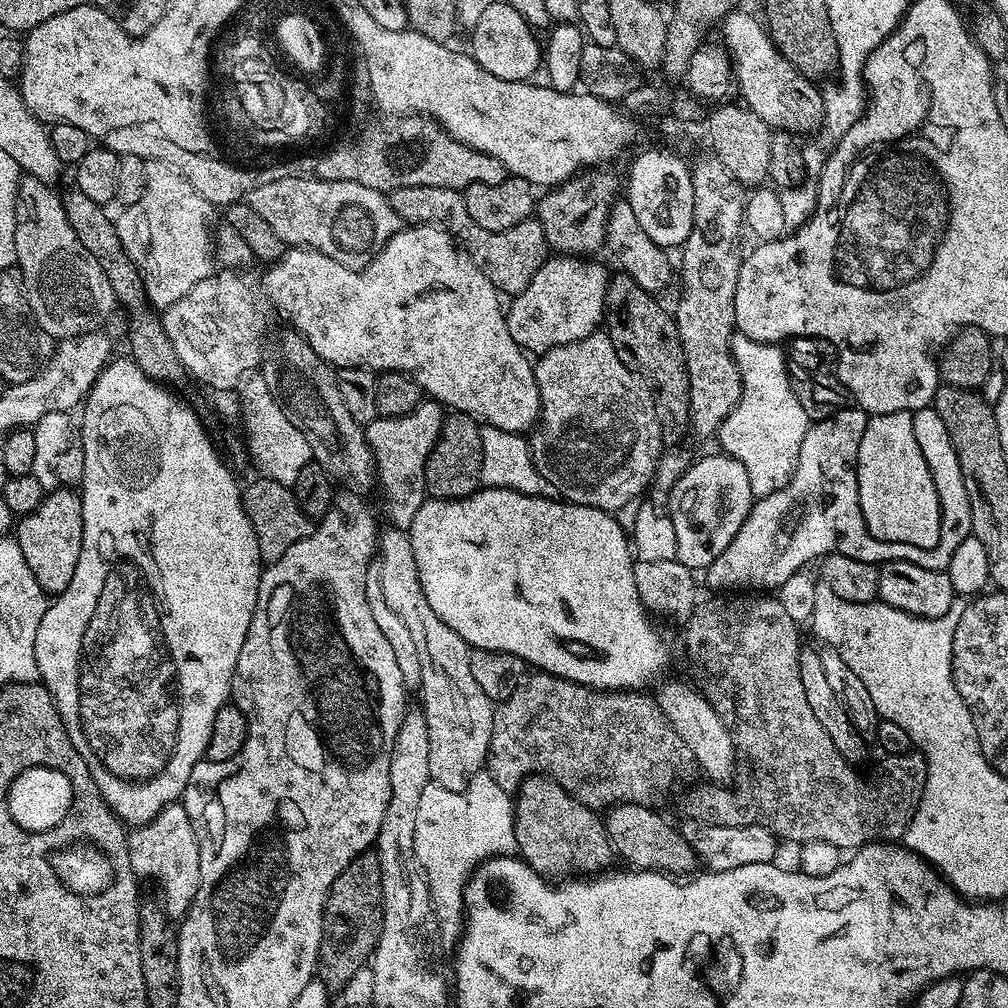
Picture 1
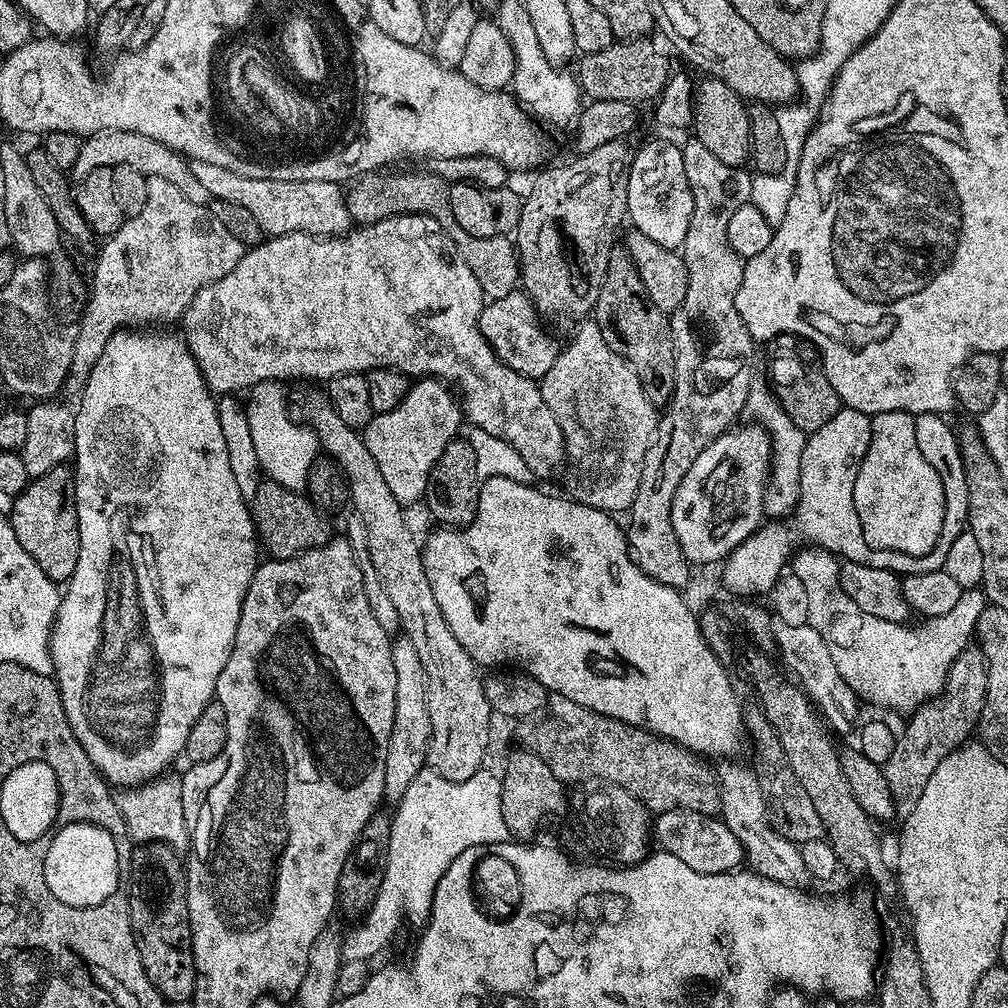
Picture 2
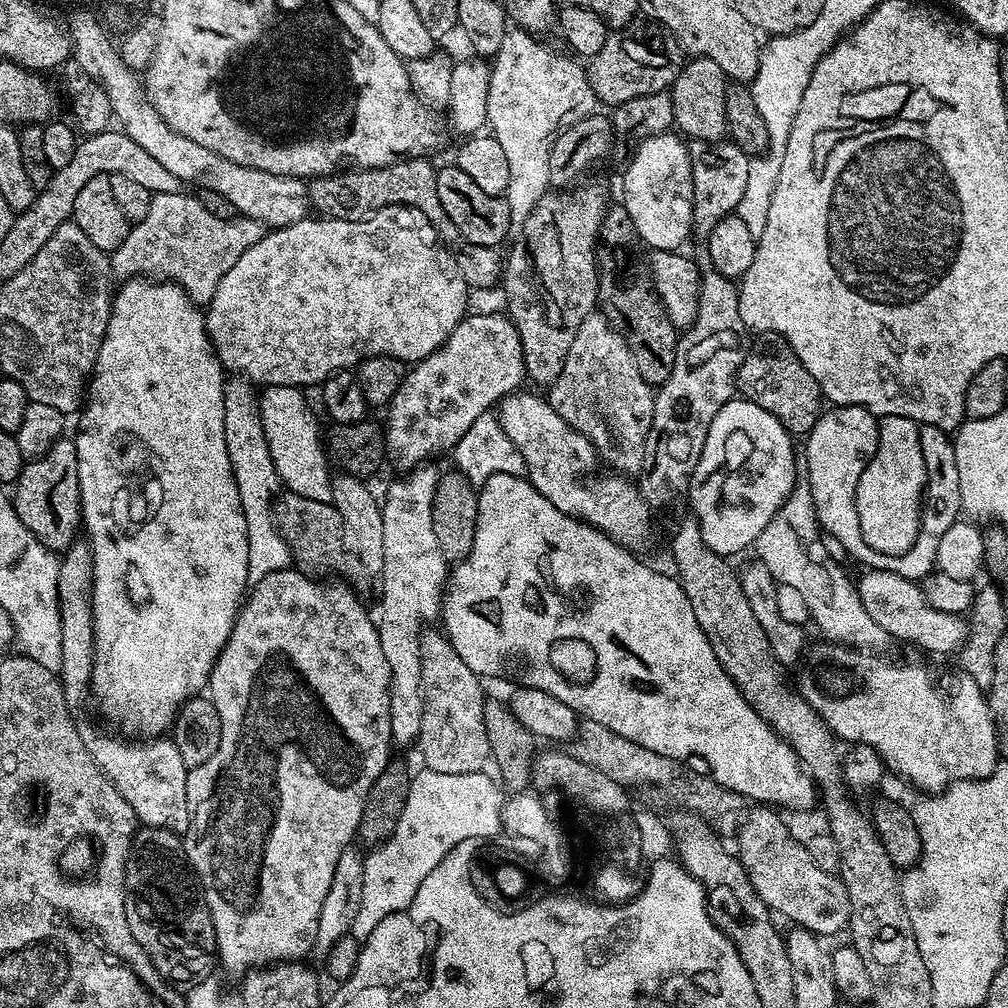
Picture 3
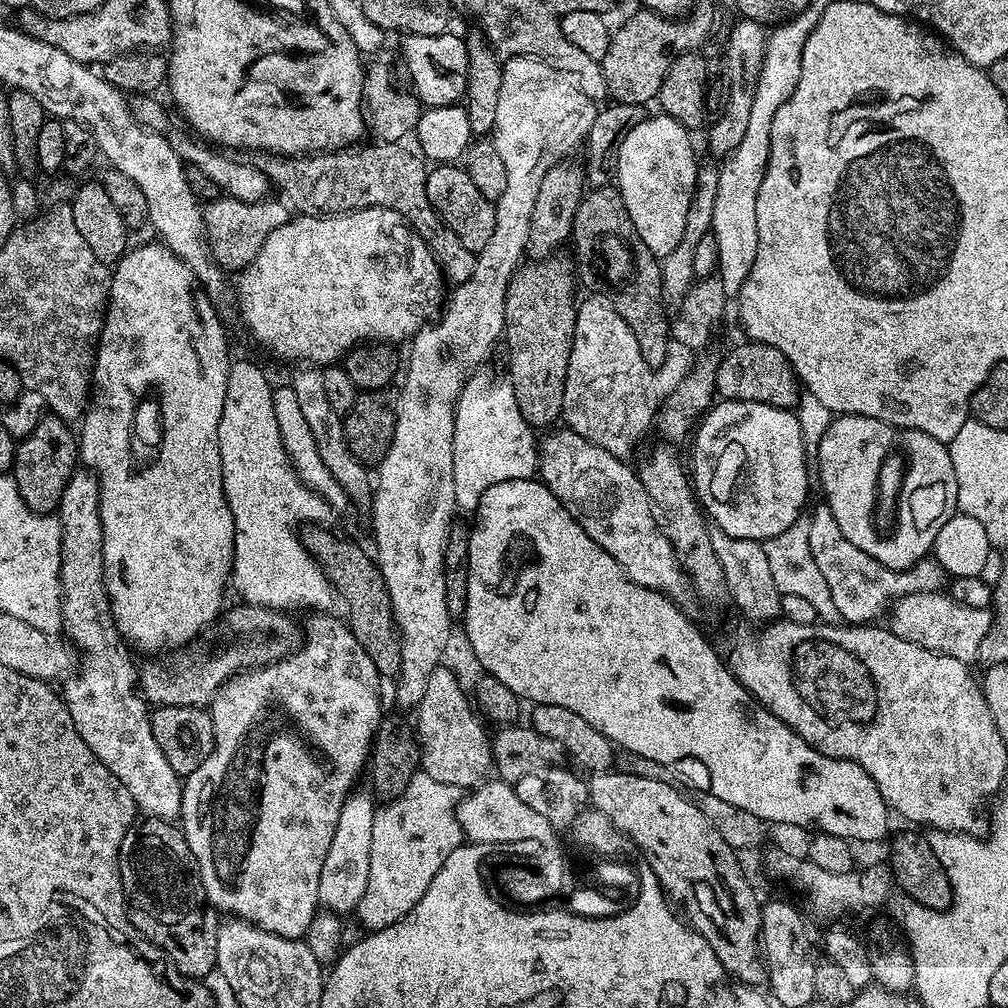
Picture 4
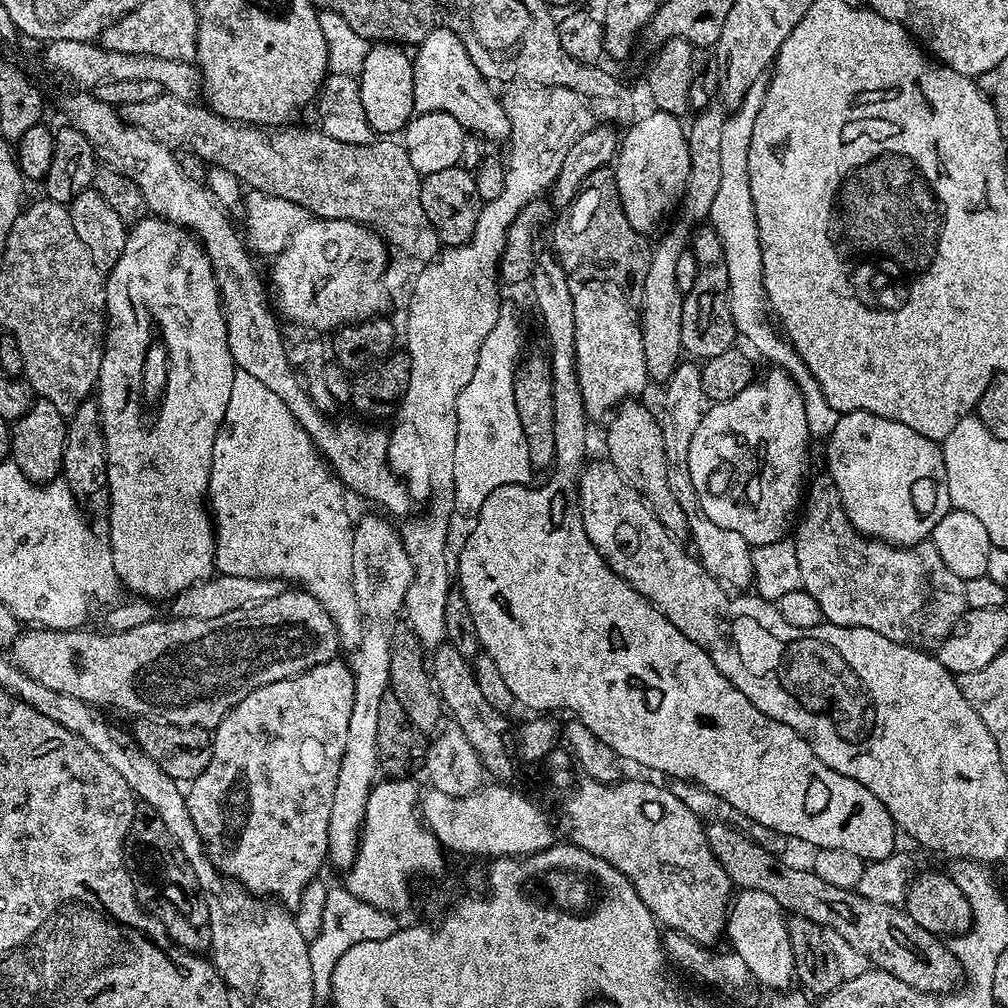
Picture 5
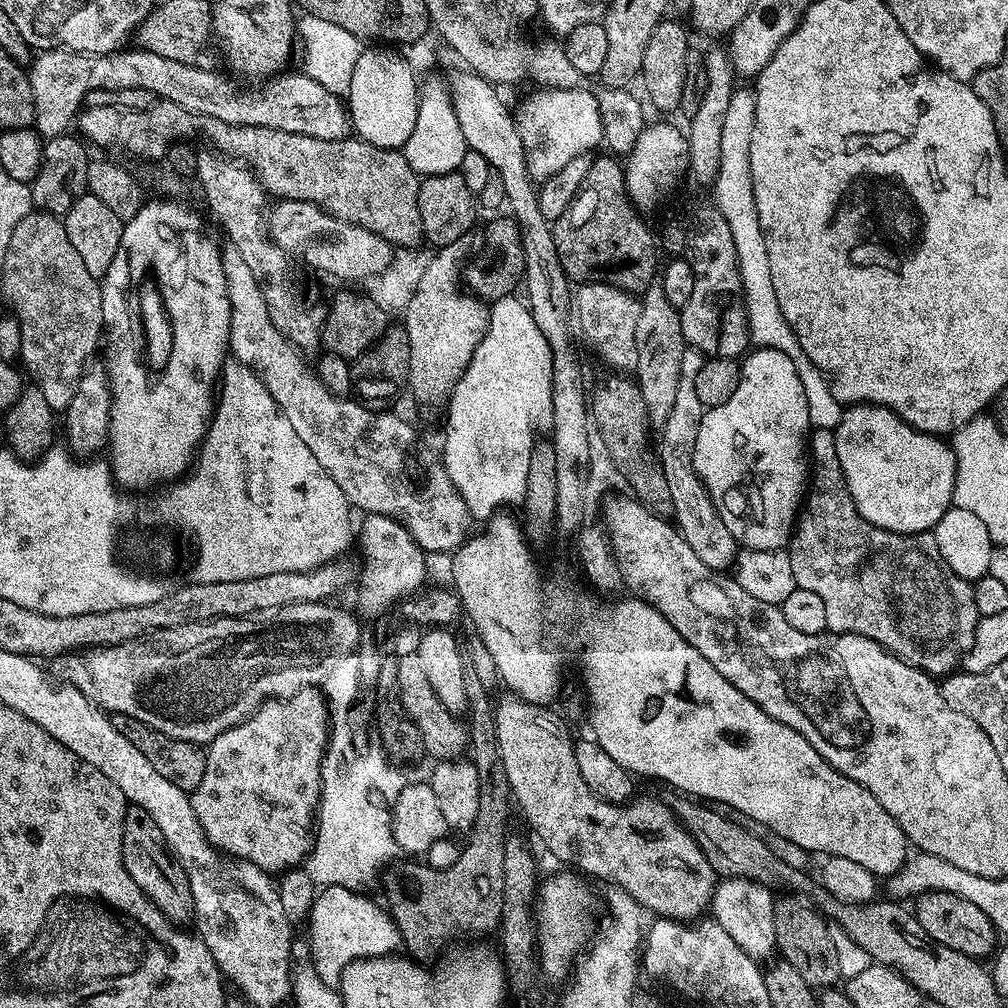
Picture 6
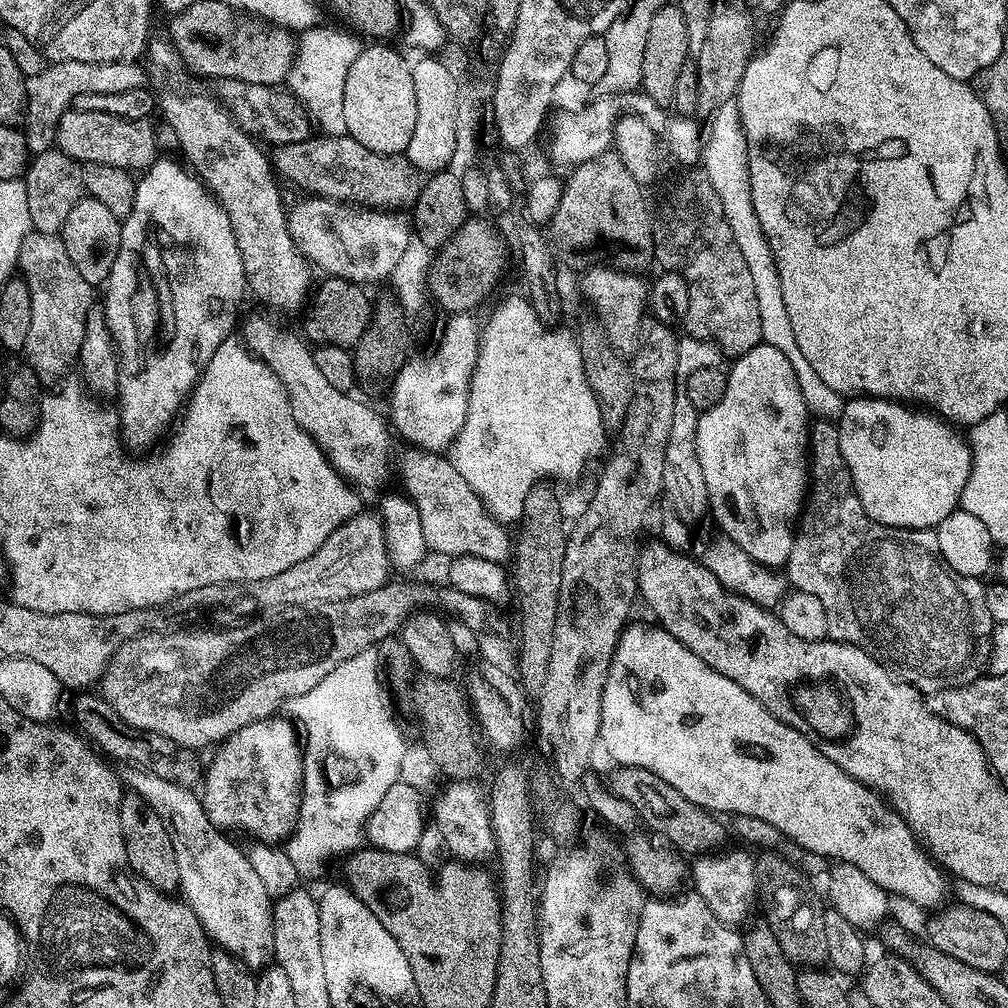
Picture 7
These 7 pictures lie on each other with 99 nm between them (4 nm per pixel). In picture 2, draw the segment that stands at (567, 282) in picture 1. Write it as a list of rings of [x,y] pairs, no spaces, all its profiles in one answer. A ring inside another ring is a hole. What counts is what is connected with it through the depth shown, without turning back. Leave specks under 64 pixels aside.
[[[523,290],[506,294],[506,298],[488,300],[480,311],[480,329],[494,350],[496,357],[518,374],[529,376],[537,382],[554,366],[562,347],[552,336],[540,336],[542,317]]]

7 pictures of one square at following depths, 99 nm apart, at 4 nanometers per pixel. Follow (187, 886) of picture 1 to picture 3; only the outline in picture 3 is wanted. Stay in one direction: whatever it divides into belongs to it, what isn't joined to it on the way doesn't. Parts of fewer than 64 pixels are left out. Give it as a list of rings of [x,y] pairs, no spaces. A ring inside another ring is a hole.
[[[92,724],[79,725],[80,737],[94,762],[108,776],[118,794],[130,802],[137,821],[150,828],[165,828],[177,834],[188,831],[192,811],[186,798],[189,768],[178,754],[178,746],[171,738],[130,738],[107,736],[96,732]]]

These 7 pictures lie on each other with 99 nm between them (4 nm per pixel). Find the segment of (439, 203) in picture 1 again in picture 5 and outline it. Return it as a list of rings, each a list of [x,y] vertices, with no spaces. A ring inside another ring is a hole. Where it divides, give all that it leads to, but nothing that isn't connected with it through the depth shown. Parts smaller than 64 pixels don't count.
[[[162,94],[158,98],[150,98],[150,102],[134,102],[127,105],[123,109],[122,115],[131,124],[133,128],[140,129],[146,136],[151,136],[157,140],[159,144],[166,145],[167,148],[173,150],[192,151],[198,158],[205,161],[208,166],[221,168],[222,170],[230,170],[230,174],[234,174],[240,179],[241,185],[247,186],[254,192],[265,192],[271,196],[278,198],[286,198],[286,202],[294,202],[298,206],[302,206],[313,217],[322,220],[352,220],[355,224],[365,225],[373,230],[378,230],[380,235],[393,249],[396,248],[400,252],[405,252],[412,260],[420,260],[419,262],[431,262],[440,255],[442,245],[438,234],[434,230],[434,226],[430,226],[430,218],[426,218],[426,210],[422,210],[422,202],[420,201],[420,181],[422,173],[414,170],[413,164],[408,157],[408,151],[405,150],[403,143],[394,141],[392,138],[376,138],[371,144],[351,144],[350,142],[338,142],[338,138],[330,138],[323,130],[315,130],[311,132],[308,128],[296,128],[297,126],[257,126],[255,124],[237,124],[234,120],[223,120],[220,115],[211,108],[200,102],[183,100],[177,96],[169,96]]]

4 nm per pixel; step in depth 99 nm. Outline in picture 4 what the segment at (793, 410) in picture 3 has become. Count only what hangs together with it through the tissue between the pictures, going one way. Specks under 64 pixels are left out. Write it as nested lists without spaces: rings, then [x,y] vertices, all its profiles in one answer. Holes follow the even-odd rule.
[[[743,343],[730,349],[721,358],[720,364],[715,365],[716,396],[720,400],[745,400],[769,404],[775,408],[795,409],[800,403],[802,384],[782,350],[774,350],[774,346],[769,344]]]

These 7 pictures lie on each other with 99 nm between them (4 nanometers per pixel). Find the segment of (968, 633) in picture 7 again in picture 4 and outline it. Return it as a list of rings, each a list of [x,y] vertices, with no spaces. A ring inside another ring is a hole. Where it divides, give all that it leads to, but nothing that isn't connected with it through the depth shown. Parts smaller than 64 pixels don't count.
[[[817,504],[812,517],[806,520],[810,534],[810,554],[814,554],[814,562],[824,579],[823,587],[828,588],[828,596],[841,621],[852,626],[868,626],[879,621],[876,619],[883,612],[885,615],[900,596],[908,592],[935,592],[945,587],[946,573],[935,559],[925,558],[900,572],[890,570],[882,566],[882,562],[870,558],[866,550],[858,550],[858,546],[854,546],[854,542],[850,542],[846,534],[838,530],[838,522],[834,522],[834,514],[830,514],[827,504]]]

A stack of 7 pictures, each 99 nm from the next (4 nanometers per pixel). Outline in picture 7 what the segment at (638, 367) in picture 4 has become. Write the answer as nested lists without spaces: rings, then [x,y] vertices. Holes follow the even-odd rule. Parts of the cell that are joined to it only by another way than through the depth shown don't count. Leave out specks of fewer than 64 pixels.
[[[607,264],[585,267],[582,275],[584,277],[581,278],[580,284],[578,283],[579,291],[596,307],[594,315],[596,319],[602,322],[602,326],[606,330],[606,338],[610,338],[610,346],[614,346],[614,350],[619,352],[621,356],[631,358],[642,339],[640,318],[644,318],[646,314],[649,281],[647,279],[643,280],[643,275],[634,272],[623,272],[622,269],[613,268]]]

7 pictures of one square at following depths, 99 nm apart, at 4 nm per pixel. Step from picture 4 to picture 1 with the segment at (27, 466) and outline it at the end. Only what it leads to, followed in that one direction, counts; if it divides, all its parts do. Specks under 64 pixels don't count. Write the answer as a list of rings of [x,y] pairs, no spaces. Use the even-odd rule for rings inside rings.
[[[72,488],[51,489],[35,510],[15,521],[14,539],[40,589],[46,594],[64,592],[66,586],[70,586],[70,578],[74,578],[74,566],[78,566],[78,554],[82,550],[82,506],[79,495]]]

